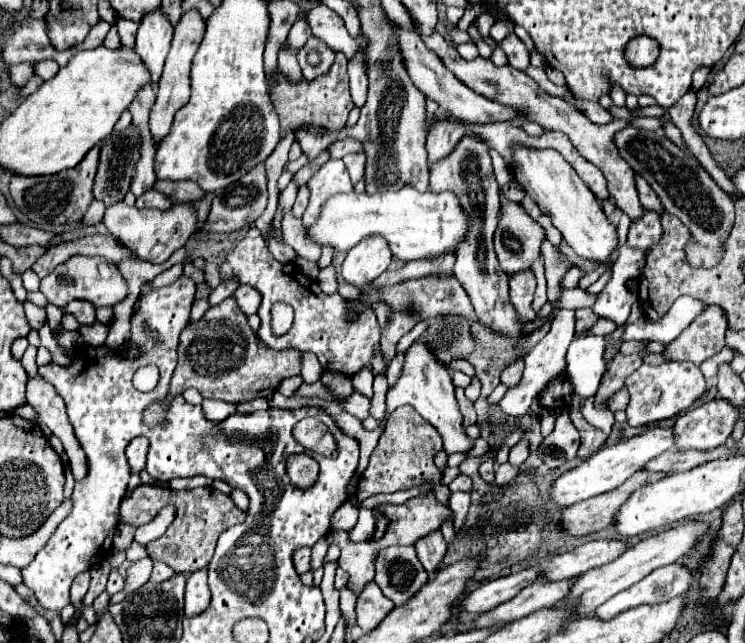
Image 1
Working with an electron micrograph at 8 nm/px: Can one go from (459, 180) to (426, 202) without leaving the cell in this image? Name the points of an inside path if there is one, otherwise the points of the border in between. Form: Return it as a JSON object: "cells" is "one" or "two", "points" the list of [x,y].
{"cells":"two","points":[[430,190],[435,193],[453,192],[456,198],[459,199],[460,206],[465,210],[470,221]]}

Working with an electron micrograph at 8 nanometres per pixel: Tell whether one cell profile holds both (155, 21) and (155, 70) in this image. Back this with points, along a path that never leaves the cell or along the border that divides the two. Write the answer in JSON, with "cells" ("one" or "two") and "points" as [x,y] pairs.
{"cells":"one","points":[[157,46]]}

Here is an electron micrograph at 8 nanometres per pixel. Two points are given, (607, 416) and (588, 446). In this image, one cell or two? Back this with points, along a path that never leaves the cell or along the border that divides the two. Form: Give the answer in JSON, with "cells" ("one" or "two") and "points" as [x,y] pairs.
{"cells":"two","points":[[570,409],[579,408],[582,416],[593,427],[600,429],[608,436]]}

